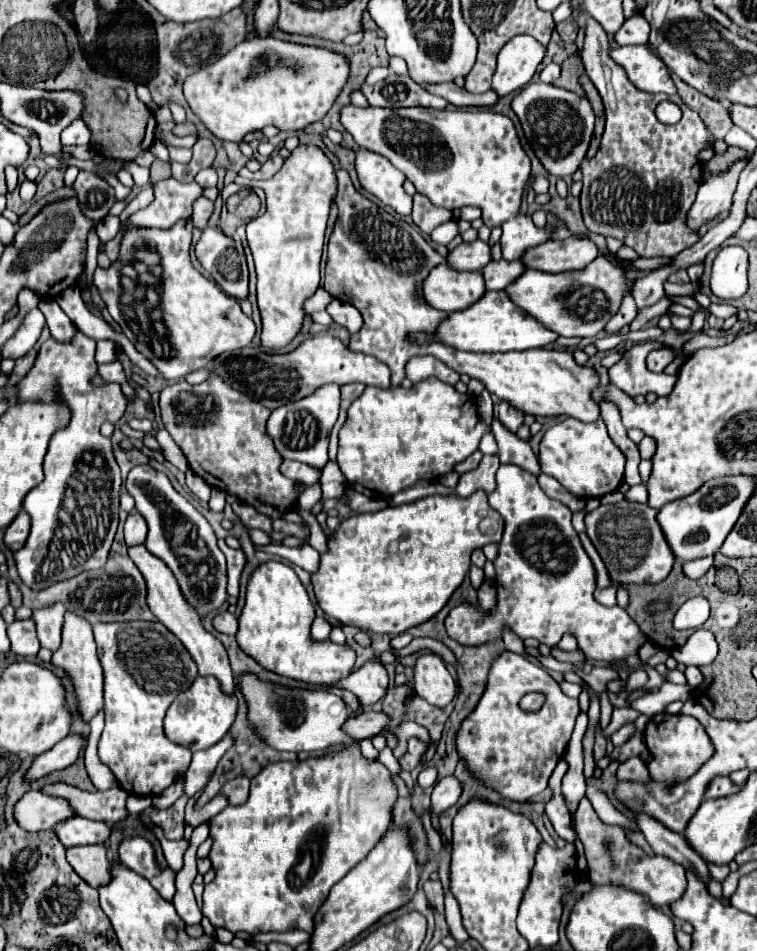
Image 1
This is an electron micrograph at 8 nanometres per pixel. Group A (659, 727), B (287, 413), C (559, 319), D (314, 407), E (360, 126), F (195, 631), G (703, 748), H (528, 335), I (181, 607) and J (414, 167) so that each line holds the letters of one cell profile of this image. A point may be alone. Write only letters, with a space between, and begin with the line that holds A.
A G
B D
C
E J
F I
H

